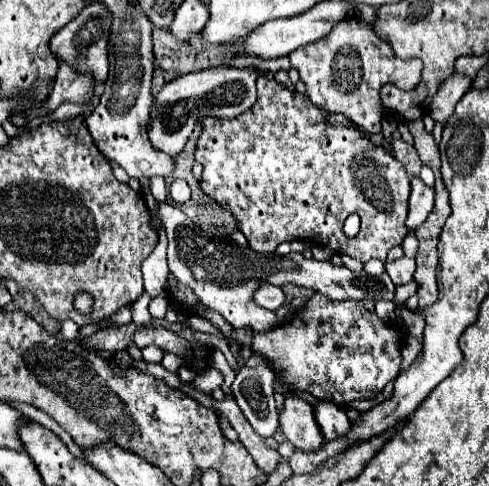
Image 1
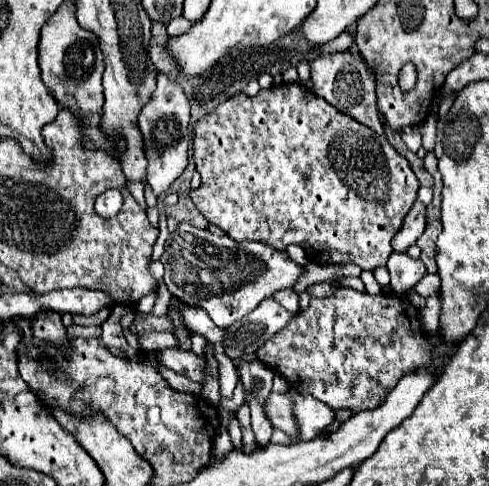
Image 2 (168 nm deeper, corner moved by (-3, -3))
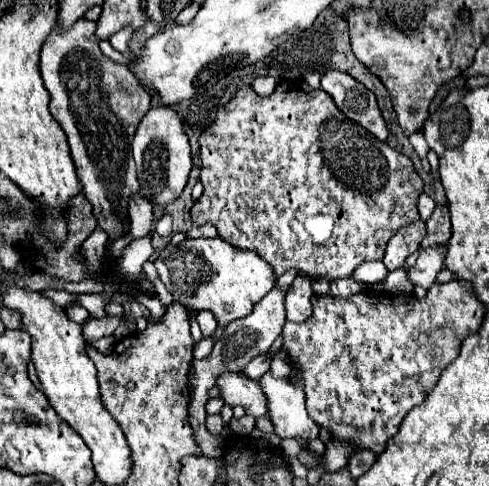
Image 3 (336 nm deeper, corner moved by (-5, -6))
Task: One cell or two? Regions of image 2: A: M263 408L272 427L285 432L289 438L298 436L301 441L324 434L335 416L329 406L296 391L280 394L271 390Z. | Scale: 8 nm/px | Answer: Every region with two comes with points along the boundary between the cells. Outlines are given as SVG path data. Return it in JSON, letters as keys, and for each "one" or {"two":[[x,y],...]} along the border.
{"A":{"two":[[291,392],[289,394],[289,401],[292,405],[291,411],[298,435]]}}

